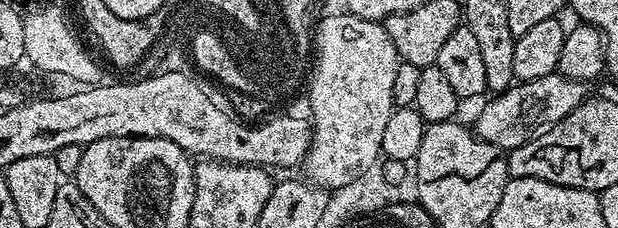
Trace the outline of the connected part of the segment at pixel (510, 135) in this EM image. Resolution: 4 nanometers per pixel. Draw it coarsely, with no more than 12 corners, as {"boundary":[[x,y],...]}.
{"boundary":[[556,73],[517,81],[477,115],[508,153],[559,125],[586,84]]}

